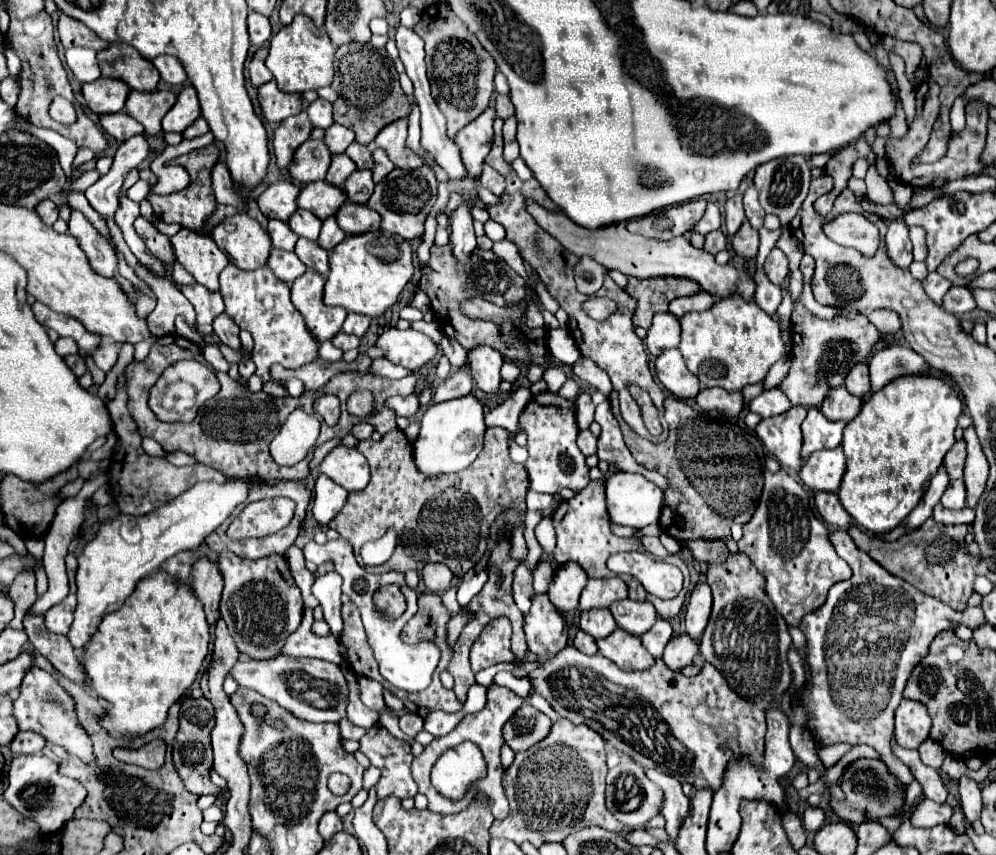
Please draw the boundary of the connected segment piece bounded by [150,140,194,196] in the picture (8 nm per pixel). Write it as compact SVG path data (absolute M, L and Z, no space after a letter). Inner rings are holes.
M184 140L178 146L166 146L164 152L152 162L152 172L156 174L156 184L150 188L152 194L172 194L178 192L182 188L186 188L190 184L190 176L184 168L176 168L176 166L164 166L172 156L180 156L180 154L188 154L194 150L194 144Z

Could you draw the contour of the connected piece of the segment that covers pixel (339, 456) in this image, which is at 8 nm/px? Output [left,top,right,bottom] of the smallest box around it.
[320,446,370,490]

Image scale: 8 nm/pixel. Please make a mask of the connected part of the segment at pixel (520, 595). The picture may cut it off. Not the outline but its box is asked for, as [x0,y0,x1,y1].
[512,564,534,614]

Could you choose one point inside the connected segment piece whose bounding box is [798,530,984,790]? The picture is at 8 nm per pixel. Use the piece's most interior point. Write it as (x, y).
(861, 645)

